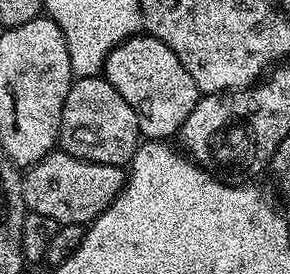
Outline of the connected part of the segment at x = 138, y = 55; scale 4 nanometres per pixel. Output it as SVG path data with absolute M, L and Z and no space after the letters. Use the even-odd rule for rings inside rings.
M136 35L121 42L107 56L103 73L108 83L121 91L121 99L133 107L140 134L152 141L174 138L201 96L197 83L193 83L193 75L185 71L181 59L161 39L150 35Z

